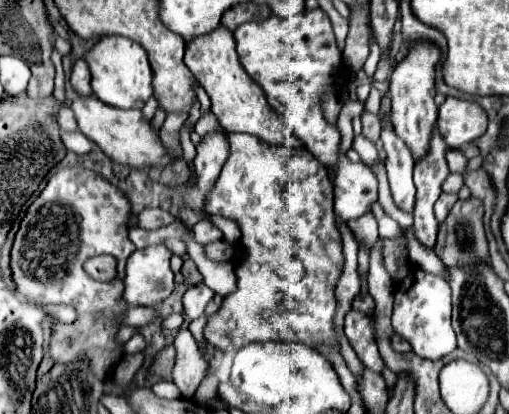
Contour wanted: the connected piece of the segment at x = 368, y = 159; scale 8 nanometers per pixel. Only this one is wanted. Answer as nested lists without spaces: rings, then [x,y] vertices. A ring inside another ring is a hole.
[[[363,134],[355,136],[355,140],[353,140],[353,150],[359,154],[359,158],[361,158],[361,162],[363,162],[365,166],[369,166],[369,168],[375,168],[375,166],[377,166],[377,162],[379,162],[377,148],[375,148],[375,144],[373,144],[371,140],[367,140]]]

